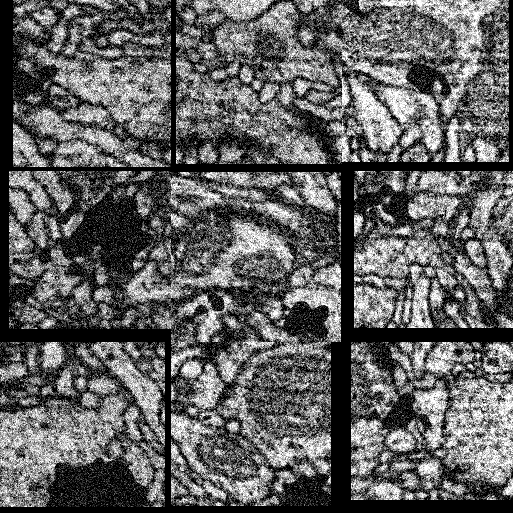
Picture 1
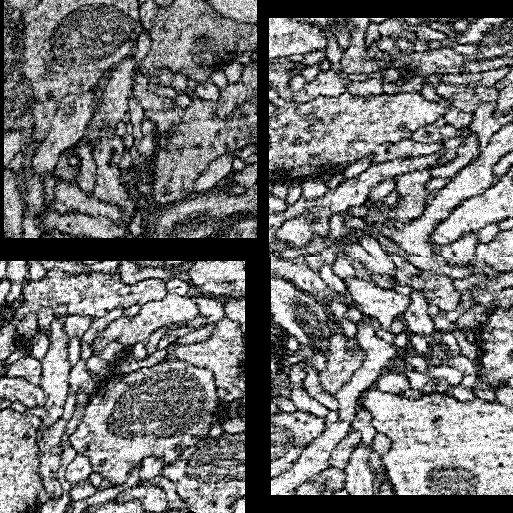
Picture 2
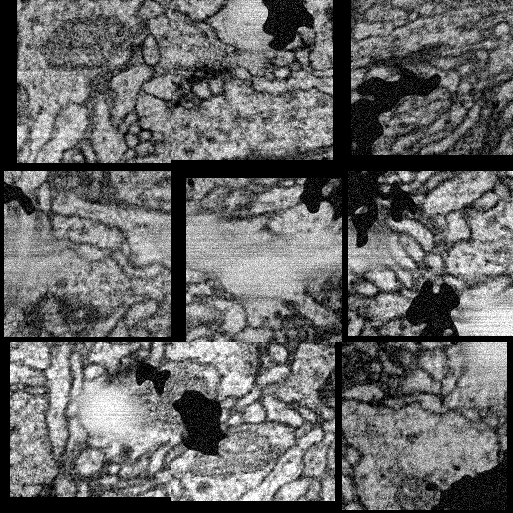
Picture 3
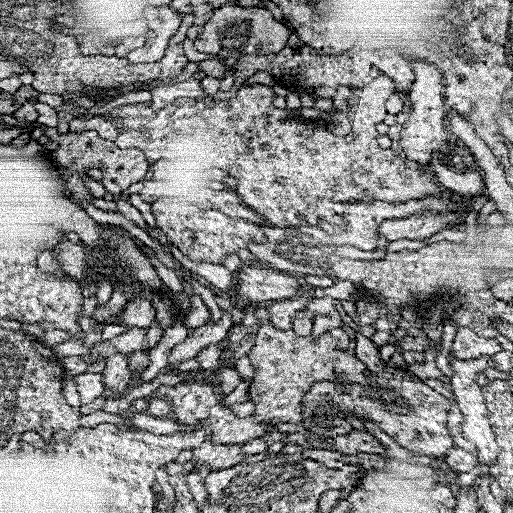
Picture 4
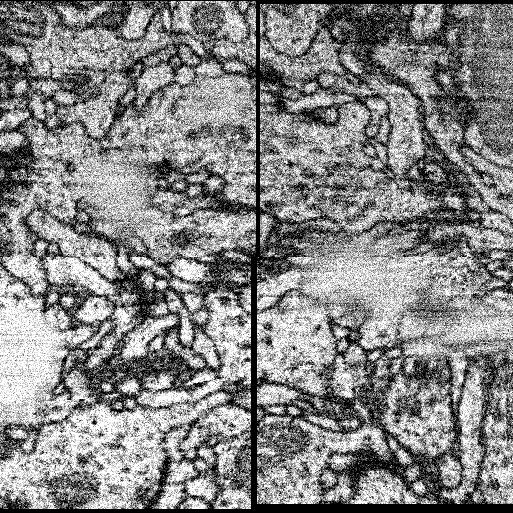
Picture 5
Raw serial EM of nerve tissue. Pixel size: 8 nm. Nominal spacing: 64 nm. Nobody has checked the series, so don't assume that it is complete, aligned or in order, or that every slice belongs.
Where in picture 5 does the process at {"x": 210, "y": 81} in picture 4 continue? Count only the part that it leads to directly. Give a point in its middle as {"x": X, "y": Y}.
{"x": 184, "y": 76}

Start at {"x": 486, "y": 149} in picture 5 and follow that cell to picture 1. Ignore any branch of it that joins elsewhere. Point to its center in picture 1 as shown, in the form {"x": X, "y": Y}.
{"x": 488, "y": 155}

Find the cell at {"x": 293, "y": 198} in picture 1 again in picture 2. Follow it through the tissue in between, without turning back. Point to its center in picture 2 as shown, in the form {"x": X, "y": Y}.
{"x": 222, "y": 168}

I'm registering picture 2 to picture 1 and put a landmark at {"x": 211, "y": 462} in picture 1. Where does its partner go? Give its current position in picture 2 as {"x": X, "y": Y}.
{"x": 240, "y": 470}

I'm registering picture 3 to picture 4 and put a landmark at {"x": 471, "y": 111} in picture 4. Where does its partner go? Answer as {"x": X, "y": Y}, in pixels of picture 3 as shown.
{"x": 63, "y": 110}

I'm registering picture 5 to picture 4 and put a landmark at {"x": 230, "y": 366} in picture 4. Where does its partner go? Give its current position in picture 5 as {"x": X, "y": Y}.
{"x": 191, "y": 348}

